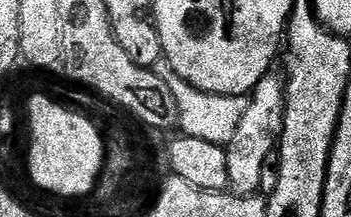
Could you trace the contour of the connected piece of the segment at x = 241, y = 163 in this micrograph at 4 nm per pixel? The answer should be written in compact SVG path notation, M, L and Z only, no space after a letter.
M270 72L257 87L251 91L251 97L246 101L243 120L239 120L239 128L235 128L235 136L227 143L227 174L229 185L236 193L255 194L260 191L263 164L267 156L278 149L281 133L285 127L285 87L286 83L276 78L276 73Z

